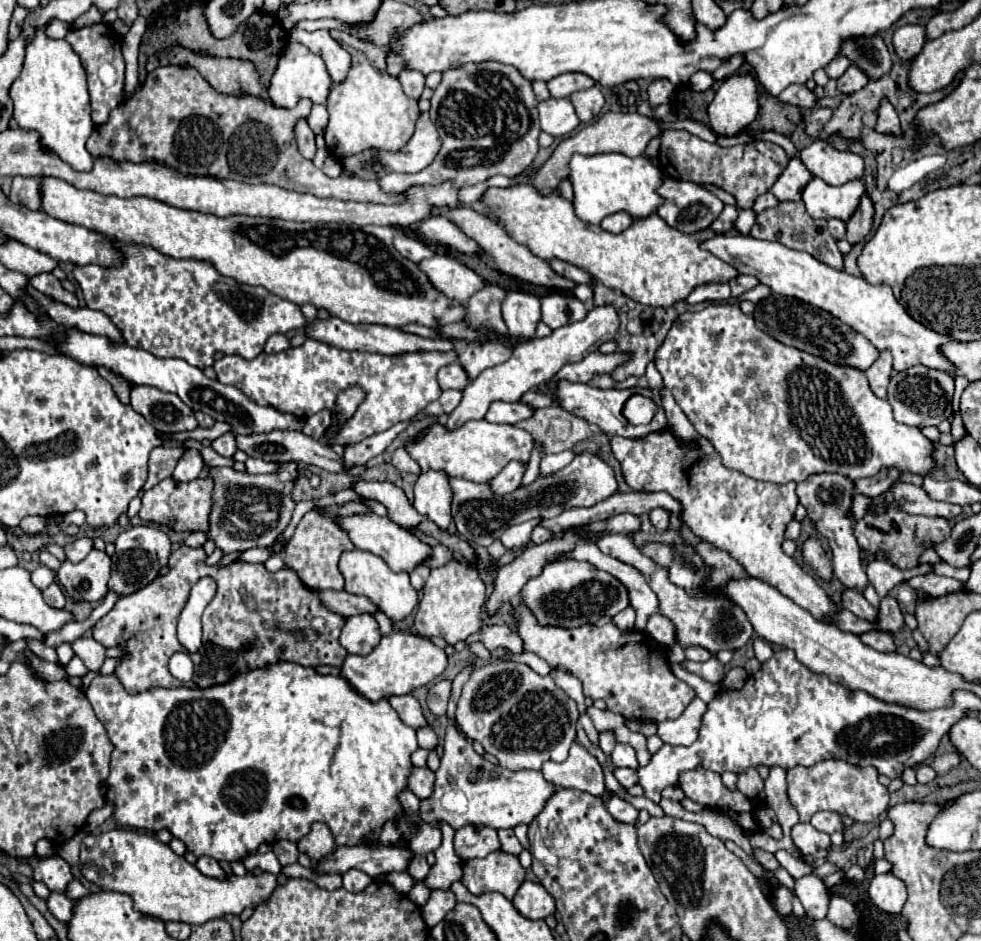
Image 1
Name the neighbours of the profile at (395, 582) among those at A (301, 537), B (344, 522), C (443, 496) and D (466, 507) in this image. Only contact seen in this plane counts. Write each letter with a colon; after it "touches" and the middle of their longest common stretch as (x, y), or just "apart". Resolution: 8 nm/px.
A: touches (338, 566)
B: touches (382, 559)
C: apart
D: apart

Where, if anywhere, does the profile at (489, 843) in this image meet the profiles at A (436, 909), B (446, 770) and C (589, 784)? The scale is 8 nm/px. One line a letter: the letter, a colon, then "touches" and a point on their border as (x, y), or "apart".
A: apart
B: touches (477, 826)
C: apart

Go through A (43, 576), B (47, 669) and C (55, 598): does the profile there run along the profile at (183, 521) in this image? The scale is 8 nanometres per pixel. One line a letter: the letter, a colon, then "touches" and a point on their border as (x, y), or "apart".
A: apart
B: apart
C: apart

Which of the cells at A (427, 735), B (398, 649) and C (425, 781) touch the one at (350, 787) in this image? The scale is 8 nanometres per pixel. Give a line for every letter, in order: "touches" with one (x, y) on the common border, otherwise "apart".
A: touches (417, 739)
B: touches (360, 693)
C: touches (409, 777)

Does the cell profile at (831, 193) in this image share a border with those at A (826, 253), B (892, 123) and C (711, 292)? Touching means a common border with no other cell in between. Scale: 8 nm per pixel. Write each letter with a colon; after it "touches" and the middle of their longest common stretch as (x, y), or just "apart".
A: touches (811, 215)
B: apart
C: apart

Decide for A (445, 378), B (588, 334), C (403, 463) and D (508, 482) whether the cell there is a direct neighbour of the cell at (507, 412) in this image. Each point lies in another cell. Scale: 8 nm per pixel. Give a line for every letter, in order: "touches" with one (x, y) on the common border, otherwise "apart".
A: apart
B: touches (500, 401)
C: apart
D: apart

